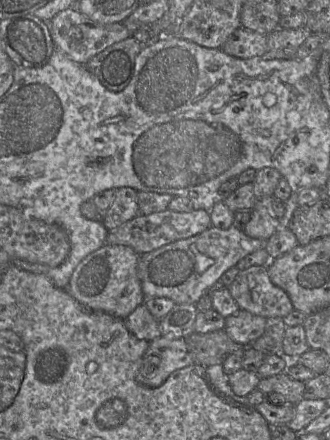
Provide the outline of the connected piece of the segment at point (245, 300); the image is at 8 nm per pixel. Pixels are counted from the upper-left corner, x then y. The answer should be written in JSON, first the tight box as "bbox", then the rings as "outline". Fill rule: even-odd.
{"bbox":[228,266,293,319],"outline":[[[267,266],[240,270],[228,290],[240,309],[264,318],[283,319],[293,311],[288,294],[271,281]]]}

